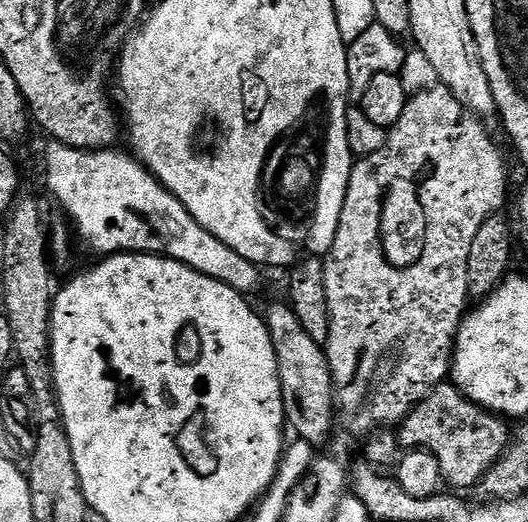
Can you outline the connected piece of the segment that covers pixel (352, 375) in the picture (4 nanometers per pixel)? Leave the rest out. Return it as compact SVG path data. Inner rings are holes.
M439 88L440 90L424 90L421 94L413 93L409 97L406 108L402 112L400 119L387 131L384 147L378 152L374 152L368 158L361 158L352 167L352 175L348 181L348 191L342 204L342 214L338 220L338 228L334 236L334 244L329 248L328 253L323 255L324 262L324 304L328 309L329 318L329 338L323 344L322 349L327 359L328 372L334 391L334 410L338 415L338 426L354 437L363 439L372 433L373 430L381 428L392 428L402 422L407 417L412 407L416 406L421 399L421 391L425 388L435 388L445 381L450 374L450 359L454 349L454 339L456 331L460 326L460 319L466 313L464 301L470 298L468 288L468 273L466 272L466 260L470 256L470 244L474 244L474 236L478 236L478 228L487 218L493 217L496 210L507 194L508 170L504 167L504 158L500 155L498 147L492 143L490 135L484 131L484 126L472 114L467 114L465 103L457 98L451 90ZM394 196L394 206L412 206L416 202L418 208L418 220L416 220L416 236L422 236L416 244L418 246L404 246L414 238L404 238L402 226L392 222L392 232L396 236L390 238L390 246L384 244L384 212Z

